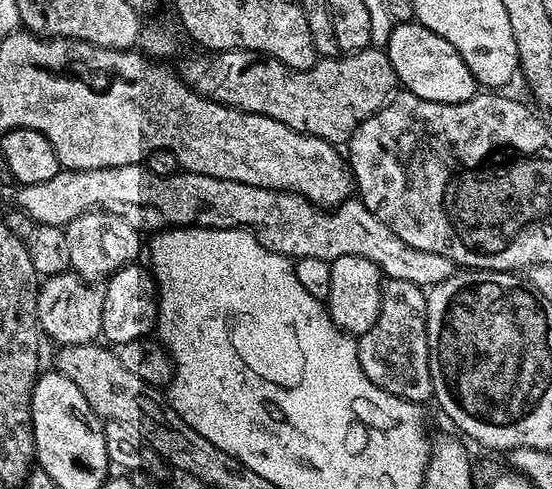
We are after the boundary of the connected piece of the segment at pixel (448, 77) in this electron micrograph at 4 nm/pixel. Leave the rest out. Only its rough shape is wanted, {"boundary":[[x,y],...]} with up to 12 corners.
{"boundary":[[398,23],[387,54],[415,97],[462,103],[477,78],[439,33]]}

